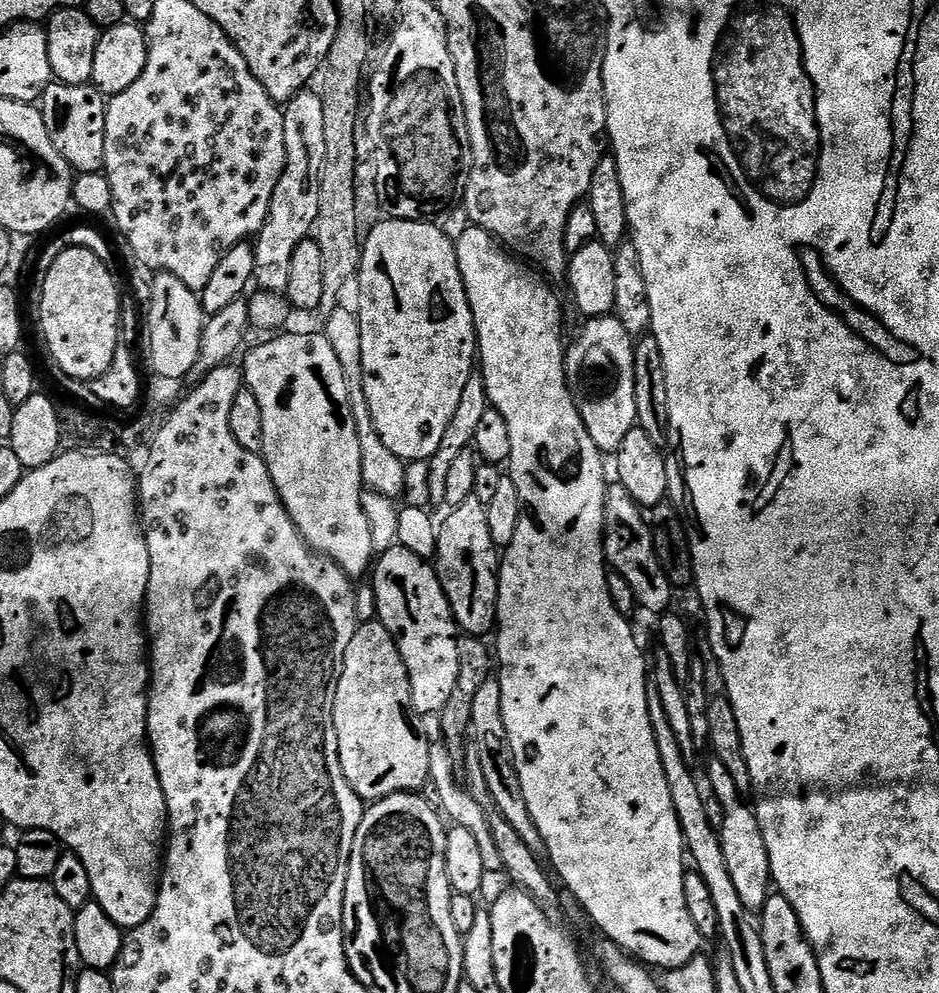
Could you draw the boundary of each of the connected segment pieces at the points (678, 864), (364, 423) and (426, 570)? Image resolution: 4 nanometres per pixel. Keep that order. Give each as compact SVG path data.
M468 226L460 237L455 237L454 243L470 310L476 323L478 368L484 373L488 403L498 410L498 414L502 414L502 418L506 418L506 426L510 430L510 458L506 465L506 475L511 478L518 490L521 507L518 530L514 530L514 542L510 542L510 546L503 553L500 565L500 593L496 603L496 644L494 640L494 652L498 657L498 679L502 688L502 717L509 735L509 746L513 750L518 779L522 784L530 816L546 844L547 859L556 867L556 872L564 879L565 886L576 895L577 902L588 911L589 918L601 928L600 932L612 939L618 947L623 948L628 955L653 969L680 969L702 952L700 931L698 926L694 926L694 918L690 918L690 910L686 910L684 835L680 829L678 814L674 810L674 801L670 798L670 786L666 786L666 770L662 768L658 742L654 738L654 726L650 722L650 664L649 661L648 664L644 661L644 652L640 649L639 642L632 637L632 628L628 625L631 624L629 617L613 606L608 593L604 559L604 507L610 484L609 481L604 481L606 456L598 446L594 446L594 438L590 438L590 430L586 430L586 422L568 386L568 371L564 368L566 339L564 340L564 328L560 325L564 316L560 313L560 300L552 293L551 286L547 284L549 281L543 275L537 274L527 263L521 262L511 251L501 247L496 237L486 230Z
M341 306L329 313L324 334L334 346L334 352L342 364L343 373L347 375L348 389L350 390L351 406L354 410L354 420L358 430L358 438L362 451L362 474L365 487L378 492L390 499L397 499L403 490L406 492L405 503L412 508L425 508L430 503L429 498L429 464L425 460L414 460L408 465L396 454L391 453L382 443L374 428L373 418L370 415L369 403L366 402L364 376L362 374L362 338L359 317L352 311Z
M393 546L379 553L370 576L370 585L376 599L376 615L396 639L402 662L406 662L414 710L424 718L428 718L431 712L432 715L440 713L458 686L458 629L435 567L429 561L418 558L418 554L410 554L410 550Z

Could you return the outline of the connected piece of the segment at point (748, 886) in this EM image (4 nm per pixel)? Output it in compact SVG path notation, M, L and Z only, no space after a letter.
M709 755L707 759L708 780L712 783L711 795L722 804L722 810L725 811L718 831L722 842L722 854L726 854L730 878L734 878L734 890L738 890L738 898L744 900L747 908L763 909L773 882L770 858L766 854L766 838L762 838L762 826L758 822L753 805L744 801L747 800L745 793L740 792L738 786L734 786L734 778L730 775L728 767L716 756Z

